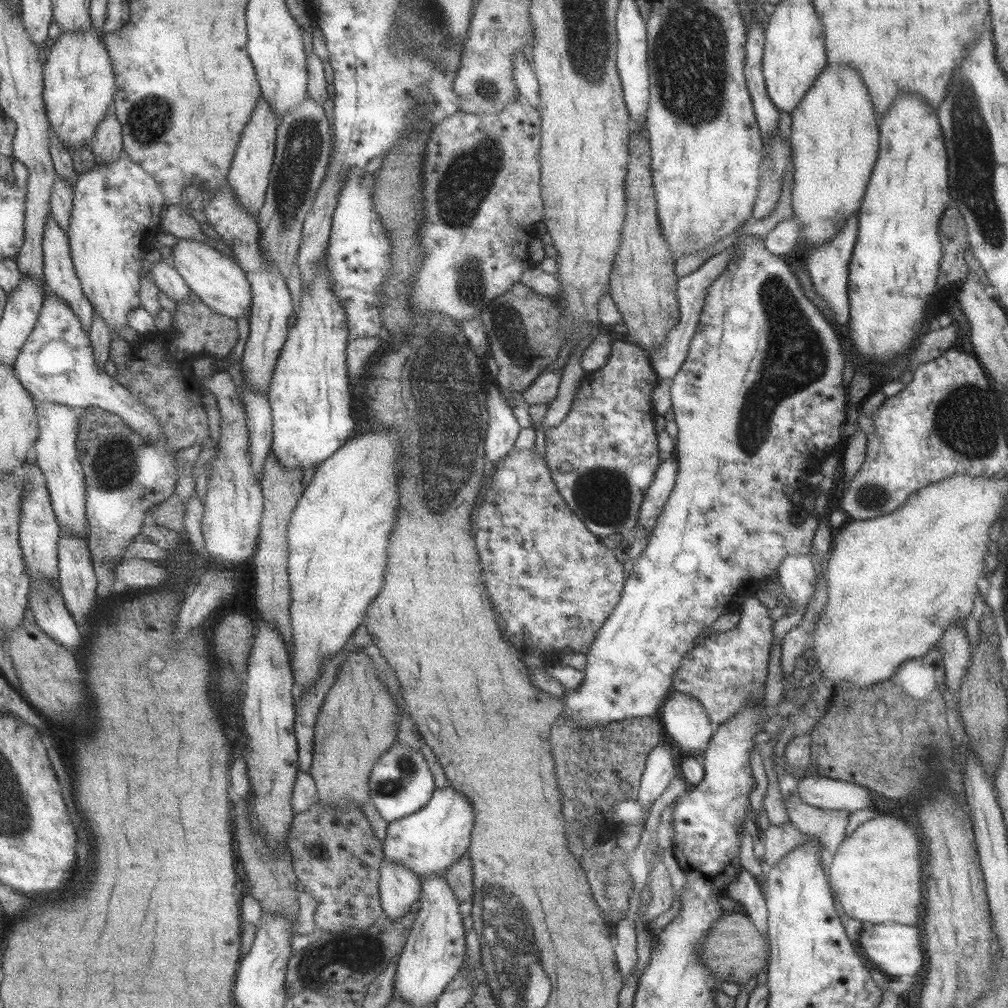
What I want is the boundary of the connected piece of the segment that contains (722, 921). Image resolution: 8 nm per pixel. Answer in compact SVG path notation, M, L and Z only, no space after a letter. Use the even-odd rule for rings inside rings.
M725 912L699 941L695 953L719 982L745 985L749 978L759 974L763 966L768 964L770 948L767 939L763 940L763 936L755 930L752 920L747 915Z

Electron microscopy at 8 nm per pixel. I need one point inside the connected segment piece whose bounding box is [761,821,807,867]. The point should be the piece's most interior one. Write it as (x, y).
(778, 841)

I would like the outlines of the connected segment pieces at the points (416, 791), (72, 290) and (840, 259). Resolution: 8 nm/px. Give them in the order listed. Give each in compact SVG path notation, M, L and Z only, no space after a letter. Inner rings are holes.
M398 742L379 756L372 766L368 784L371 802L379 816L387 823L423 808L435 789L433 777L422 753Z
M48 214L48 218L46 218L42 240L42 261L44 284L48 292L54 294L57 298L64 300L68 304L70 311L77 317L82 331L88 334L92 323L92 315L94 314L93 307L90 306L89 301L83 294L79 279L76 277L70 257L67 235L61 230L60 226L57 226L57 223L50 214Z
M852 214L833 238L830 238L825 244L814 246L803 259L810 278L811 288L833 313L833 324L837 326L839 332L843 331L843 326L847 326L847 321L849 320L848 264L852 257L855 239L857 238L857 229L858 216Z

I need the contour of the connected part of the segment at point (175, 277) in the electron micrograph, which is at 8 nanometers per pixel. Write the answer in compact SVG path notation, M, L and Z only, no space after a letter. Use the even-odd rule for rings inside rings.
M159 260L151 264L150 273L154 285L174 302L188 300L189 287L173 267Z

